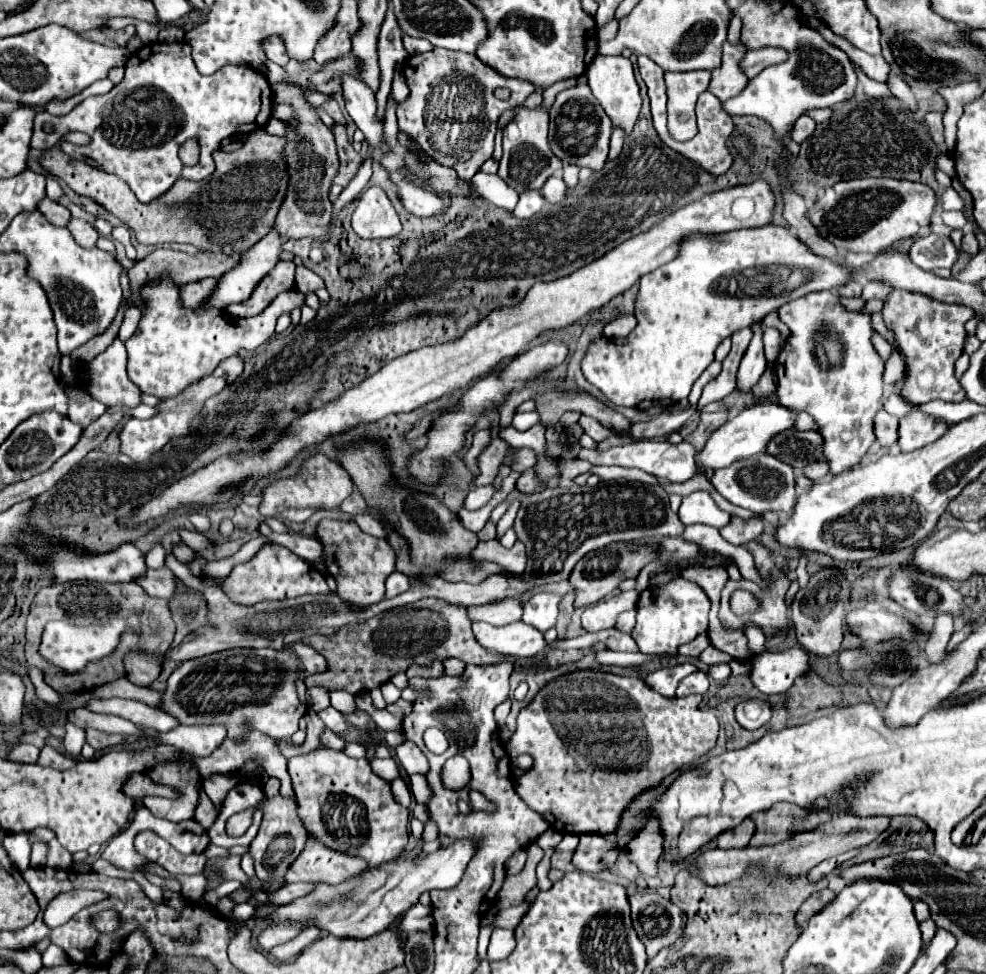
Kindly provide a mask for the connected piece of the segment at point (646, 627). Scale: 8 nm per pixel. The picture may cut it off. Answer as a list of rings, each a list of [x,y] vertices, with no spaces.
[[[675,578],[665,586],[647,588],[641,592],[637,604],[637,626],[631,636],[643,654],[675,654],[681,644],[707,632],[709,606],[711,602],[705,598],[705,592],[683,578]]]

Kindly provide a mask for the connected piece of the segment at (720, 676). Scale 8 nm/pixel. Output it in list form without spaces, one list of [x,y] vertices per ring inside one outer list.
[[[713,664],[713,666],[709,666],[709,676],[713,678],[713,680],[719,680],[719,682],[723,682],[723,680],[727,680],[729,676],[731,676],[731,668],[729,668],[729,664]]]

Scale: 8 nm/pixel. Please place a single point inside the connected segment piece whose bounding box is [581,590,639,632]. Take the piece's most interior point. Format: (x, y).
(601, 616)

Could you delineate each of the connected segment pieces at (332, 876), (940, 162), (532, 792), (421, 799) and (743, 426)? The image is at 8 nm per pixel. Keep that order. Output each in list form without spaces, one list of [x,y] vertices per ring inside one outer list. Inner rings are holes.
[[[307,838],[305,850],[289,868],[285,878],[291,882],[325,882],[325,884],[341,884],[343,880],[355,878],[367,870],[367,862],[361,858],[349,858],[349,854],[341,854],[321,846],[315,838]]]
[[[942,153],[937,158],[937,166],[951,177],[956,175],[955,162],[947,155],[947,153]]]
[[[591,670],[565,674],[549,682],[535,696],[535,700],[527,708],[521,710],[517,718],[517,730],[507,744],[507,752],[511,752],[513,756],[517,756],[517,752],[529,752],[535,760],[531,770],[525,774],[525,778],[517,780],[515,784],[517,794],[537,814],[541,814],[551,824],[553,830],[561,834],[583,834],[583,832],[611,834],[615,832],[619,828],[621,814],[631,806],[631,802],[641,792],[659,786],[669,774],[701,758],[715,746],[717,732],[719,732],[717,716],[713,712],[699,710],[699,702],[701,702],[701,696],[665,698],[657,694],[655,690],[651,690],[639,678],[613,676],[613,674],[591,672]]]
[[[413,774],[411,776],[411,792],[413,792],[417,804],[429,804],[429,800],[433,796],[427,778],[421,776],[421,774]]]
[[[781,404],[773,406],[753,406],[743,410],[739,416],[727,420],[721,428],[717,428],[711,438],[707,440],[705,448],[695,456],[697,462],[697,472],[707,472],[707,470],[719,470],[725,466],[731,466],[737,460],[751,458],[755,454],[761,454],[765,450],[765,442],[773,438],[773,434],[779,434],[781,430],[793,428],[793,414],[789,408]]]

